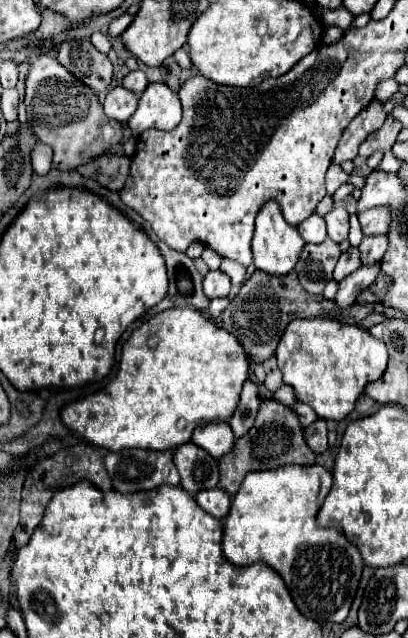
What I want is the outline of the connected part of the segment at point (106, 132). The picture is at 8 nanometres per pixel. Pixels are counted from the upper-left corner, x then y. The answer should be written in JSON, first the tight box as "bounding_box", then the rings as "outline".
{"bounding_box":[24,53,124,171],"outline":[[[32,53],[28,57],[24,105],[28,111],[28,125],[42,143],[54,149],[54,167],[60,171],[88,163],[104,155],[110,147],[120,145],[124,139],[124,125],[104,115],[96,93],[46,53]]]}

